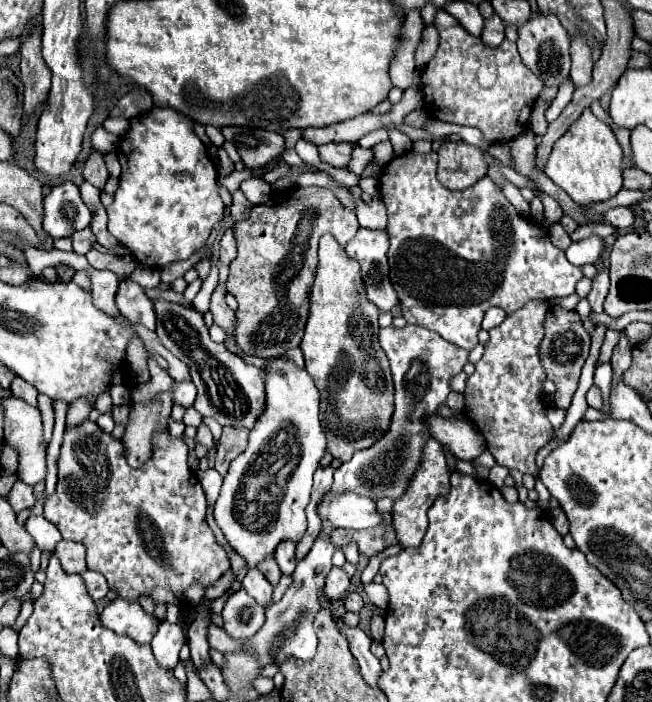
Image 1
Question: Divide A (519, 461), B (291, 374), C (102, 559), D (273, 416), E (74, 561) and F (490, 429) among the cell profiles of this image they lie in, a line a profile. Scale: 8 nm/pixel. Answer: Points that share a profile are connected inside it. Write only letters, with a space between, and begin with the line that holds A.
A F
B D
C
E

